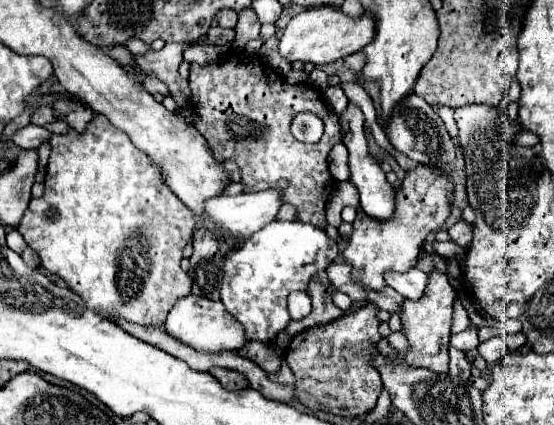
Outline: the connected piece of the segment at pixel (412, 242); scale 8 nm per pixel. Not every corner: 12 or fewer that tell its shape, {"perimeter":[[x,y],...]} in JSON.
{"perimeter":[[418,166],[396,194],[396,216],[362,210],[344,260],[366,292],[408,272],[450,214],[452,184]]}

